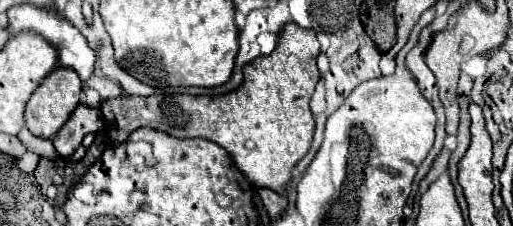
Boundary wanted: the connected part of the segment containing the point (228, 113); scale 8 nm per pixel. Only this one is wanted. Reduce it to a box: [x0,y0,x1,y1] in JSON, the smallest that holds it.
[101,23,319,193]

